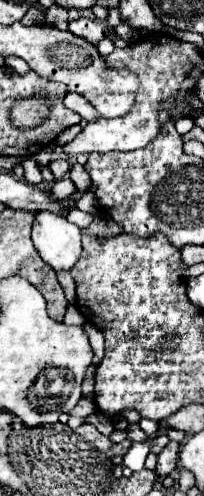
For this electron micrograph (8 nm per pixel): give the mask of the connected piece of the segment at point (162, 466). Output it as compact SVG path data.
M168 442L168 444L164 446L164 450L158 454L156 474L158 474L160 478L168 476L168 474L176 468L176 462L178 462L178 448L180 448L178 442Z

